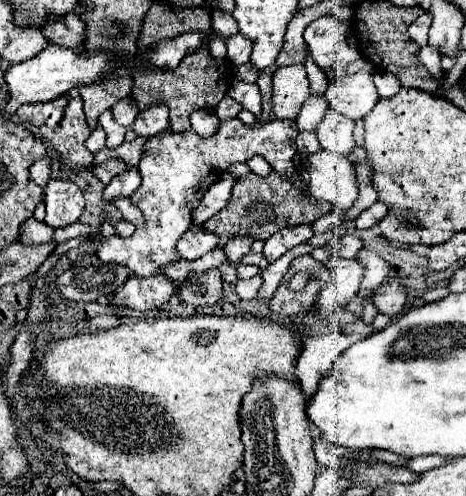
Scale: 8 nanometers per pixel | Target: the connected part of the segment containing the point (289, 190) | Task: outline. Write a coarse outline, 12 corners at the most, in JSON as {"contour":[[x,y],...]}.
{"contour":[[248,173],[204,223],[220,237],[266,241],[312,225],[328,203],[288,179]]}

